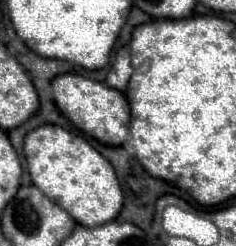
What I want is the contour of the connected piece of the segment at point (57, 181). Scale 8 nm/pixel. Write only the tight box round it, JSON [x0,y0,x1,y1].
[21,125,124,227]

